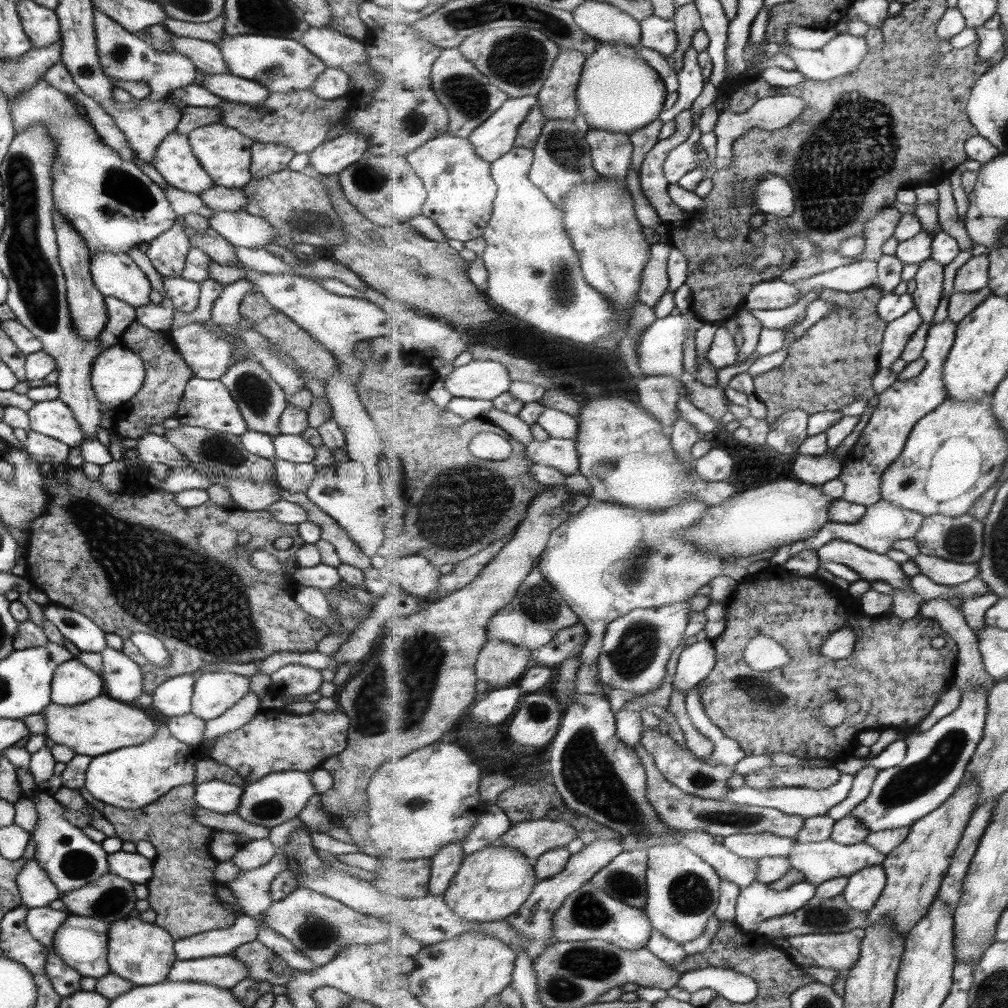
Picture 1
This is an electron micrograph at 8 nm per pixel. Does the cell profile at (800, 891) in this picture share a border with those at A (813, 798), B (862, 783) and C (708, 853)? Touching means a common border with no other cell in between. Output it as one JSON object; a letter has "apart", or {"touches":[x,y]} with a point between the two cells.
{"A":"apart","B":"apart","C":{"touches":[748,885]}}

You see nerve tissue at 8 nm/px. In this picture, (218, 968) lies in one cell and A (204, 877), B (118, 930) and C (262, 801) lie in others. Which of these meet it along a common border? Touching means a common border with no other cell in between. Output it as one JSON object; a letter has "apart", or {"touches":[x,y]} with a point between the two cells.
{"A":"apart","B":{"touches":[168,970]},"C":"apart"}

